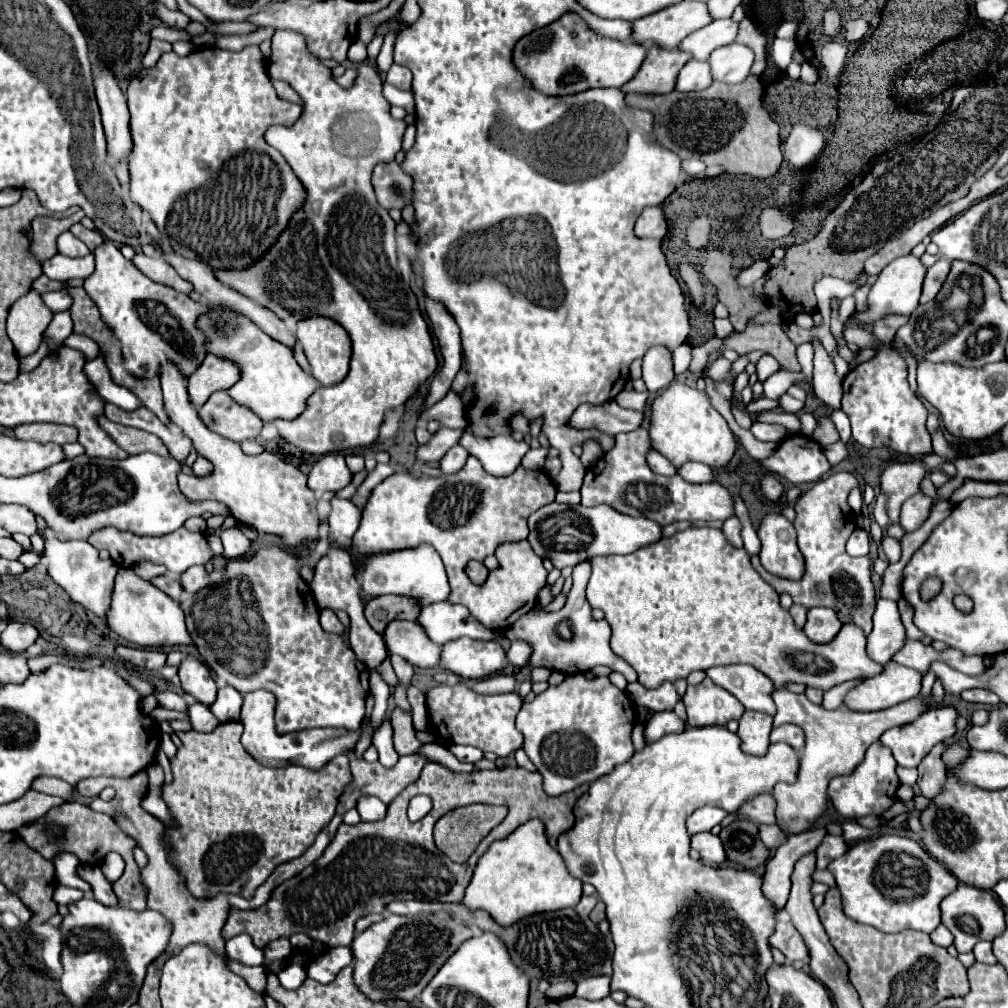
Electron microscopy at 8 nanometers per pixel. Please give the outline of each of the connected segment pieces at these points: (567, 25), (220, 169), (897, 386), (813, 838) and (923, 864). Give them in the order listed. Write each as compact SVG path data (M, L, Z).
M566 12L556 22L524 36L514 48L514 64L548 96L568 96L588 88L620 88L640 70L648 48L596 34L578 14Z
M214 46L196 48L186 58L166 52L158 58L154 68L144 68L126 90L128 108L130 108L130 128L134 150L130 162L130 196L132 200L148 212L152 222L158 226L162 238L168 240L170 248L188 258L204 262L206 266L220 266L228 254L220 246L220 230L228 222L228 190L216 190L224 186L224 170L228 162L244 158L244 154L264 154L276 170L280 170L280 198L276 198L276 226L288 226L290 218L302 210L306 202L306 190L296 178L284 156L264 142L264 130L272 124L294 124L302 108L298 104L280 100L264 72L264 56L258 46L248 46L242 52L220 50Z
M882 350L874 360L858 364L844 376L842 410L852 422L852 438L866 448L890 448L906 456L926 456L932 452L926 430L926 406L908 386L908 366L896 350Z
M814 828L806 830L802 834L796 834L788 838L786 844L782 844L774 856L768 860L766 870L764 870L764 894L776 902L776 906L784 908L788 894L790 894L790 876L794 870L796 860L812 852L824 838L826 828Z
M882 834L874 840L864 840L858 842L854 846L850 846L848 854L844 854L842 858L836 858L830 862L828 870L834 874L836 884L842 892L842 902L844 902L844 912L854 918L856 922L862 924L870 924L882 932L902 932L902 930L924 930L924 932L932 932L942 920L940 920L940 902L952 894L958 886L956 876L950 874L950 870L946 866L942 866L940 862L936 862L932 856L926 854L926 850L906 838L906 836L898 836L898 834Z

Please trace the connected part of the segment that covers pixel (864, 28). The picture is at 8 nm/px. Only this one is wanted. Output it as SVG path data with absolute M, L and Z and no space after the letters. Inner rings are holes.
M863 19L850 20L844 26L846 28L846 40L848 42L856 42L860 40L866 32L868 32L868 22L864 22Z

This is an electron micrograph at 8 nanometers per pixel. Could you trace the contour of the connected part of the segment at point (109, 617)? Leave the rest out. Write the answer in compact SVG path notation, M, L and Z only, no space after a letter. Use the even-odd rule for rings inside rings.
M118 568L110 610L106 612L106 624L112 632L116 632L120 638L140 646L140 648L152 648L162 650L178 644L192 644L192 638L186 630L184 612L176 600L166 596L162 590L158 590L152 582L142 580L134 570Z

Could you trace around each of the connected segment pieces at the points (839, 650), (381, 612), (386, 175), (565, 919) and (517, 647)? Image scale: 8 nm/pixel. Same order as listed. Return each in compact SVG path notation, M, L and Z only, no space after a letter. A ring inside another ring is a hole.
M688 528L688 530L696 530L696 532L676 532L672 538L662 538L660 542L656 542L656 544L652 544L648 548L640 548L640 550L636 550L632 554L626 554L626 556L594 556L594 558L590 558L592 576L590 576L590 582L588 582L588 602L590 602L592 608L604 610L606 622L612 628L612 640L610 640L612 652L616 656L624 658L638 672L638 682L644 688L658 688L662 682L676 682L678 678L686 678L694 670L708 670L712 666L724 666L724 664L750 664L756 670L760 670L762 674L766 674L774 682L776 690L782 690L790 682L800 682L800 684L806 684L806 686L812 686L812 688L830 690L832 686L836 686L840 682L846 682L846 680L854 680L854 678L860 678L860 676L868 678L872 674L880 674L882 666L876 666L876 662L872 662L868 658L868 654L864 650L866 636L864 636L864 632L856 624L844 624L840 628L840 632L836 634L836 638L830 640L828 644L816 644L816 642L812 642L804 634L804 630L794 624L794 618L790 616L790 612L780 606L778 592L768 582L764 582L760 578L760 574L752 568L750 556L748 556L746 550L734 548L726 540L726 536L722 534L722 530L716 530L716 528ZM816 656L820 656L828 664L828 668L816 670L816 662L814 662Z
M390 594L370 600L364 608L364 614L368 624L382 636L384 628L392 620L416 620L420 614L420 606L412 598Z
M378 164L374 168L372 184L380 206L386 210L404 210L406 206L412 206L412 178L400 168L400 164Z
M562 908L556 912L530 914L512 926L500 926L486 910L468 912L468 922L476 924L484 932L494 932L510 950L512 960L532 978L548 978L554 982L582 982L590 976L612 976L614 942L604 936L590 918L582 918L574 908Z
M512 640L512 646L510 646L510 650L508 650L508 660L510 660L510 664L524 666L524 664L528 662L530 654L532 654L532 648L530 648L528 642L524 642L524 640Z

